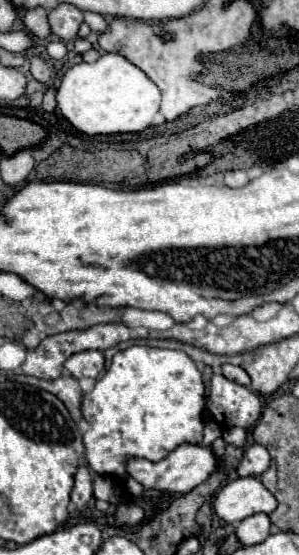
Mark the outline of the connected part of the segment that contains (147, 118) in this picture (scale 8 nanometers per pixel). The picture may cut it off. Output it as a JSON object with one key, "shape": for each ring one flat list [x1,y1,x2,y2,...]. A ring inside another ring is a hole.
{"shape":[[105,53,105,55,101,55,95,63,79,63,79,65,73,65,71,69,67,69,67,73,63,75,63,79,61,79,61,85,59,85,59,89,57,89,57,109,63,113,63,117,77,129,77,131,81,131,81,133,87,133,87,135,109,135,109,133,135,133,135,131,143,131,143,129,147,129,150,126,162,125,167,121,167,119,162,118,162,123,153,123,153,117,157,115,157,111,159,111,159,101,161,101,161,93,159,93,159,89,157,89,157,85,153,85,153,81,149,81,149,77,141,71,141,69,137,69,133,63,129,63,125,57,121,57,121,55,113,55,113,53]]}

